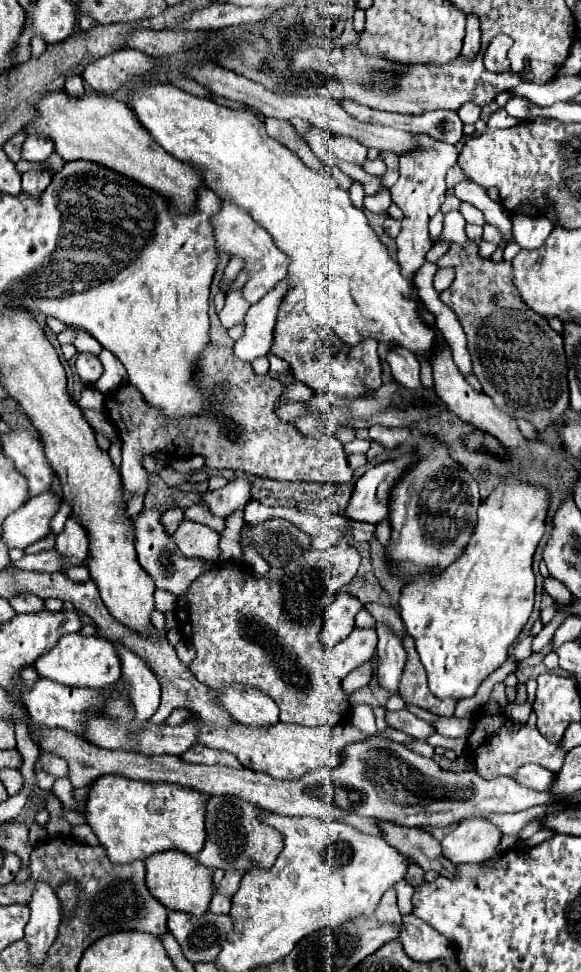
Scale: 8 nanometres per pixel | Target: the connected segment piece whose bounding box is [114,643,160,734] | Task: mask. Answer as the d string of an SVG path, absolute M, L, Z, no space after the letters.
M114 643L118 657L122 661L122 679L130 683L130 699L134 703L136 717L131 724L131 734L141 728L146 719L150 719L160 705L160 683L152 669L146 667L146 661L140 659L134 651L126 649L120 643Z

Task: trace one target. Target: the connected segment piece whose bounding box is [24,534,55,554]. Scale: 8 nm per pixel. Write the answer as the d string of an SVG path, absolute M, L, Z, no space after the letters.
M49 534L44 539L37 541L36 543L28 546L24 552L26 554L36 554L44 550L50 550L55 546L55 536L53 534Z

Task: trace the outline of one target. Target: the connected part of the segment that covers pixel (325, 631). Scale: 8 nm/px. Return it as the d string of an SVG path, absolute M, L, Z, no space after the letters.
M340 591L332 603L328 605L324 613L324 627L320 633L320 641L324 649L332 649L336 643L344 641L348 633L354 629L354 615L362 609L362 603L348 595L346 591Z

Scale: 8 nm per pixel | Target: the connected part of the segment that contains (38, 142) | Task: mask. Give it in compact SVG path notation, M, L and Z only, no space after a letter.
M32 135L22 145L22 159L26 161L46 161L54 153L54 143L44 135Z

